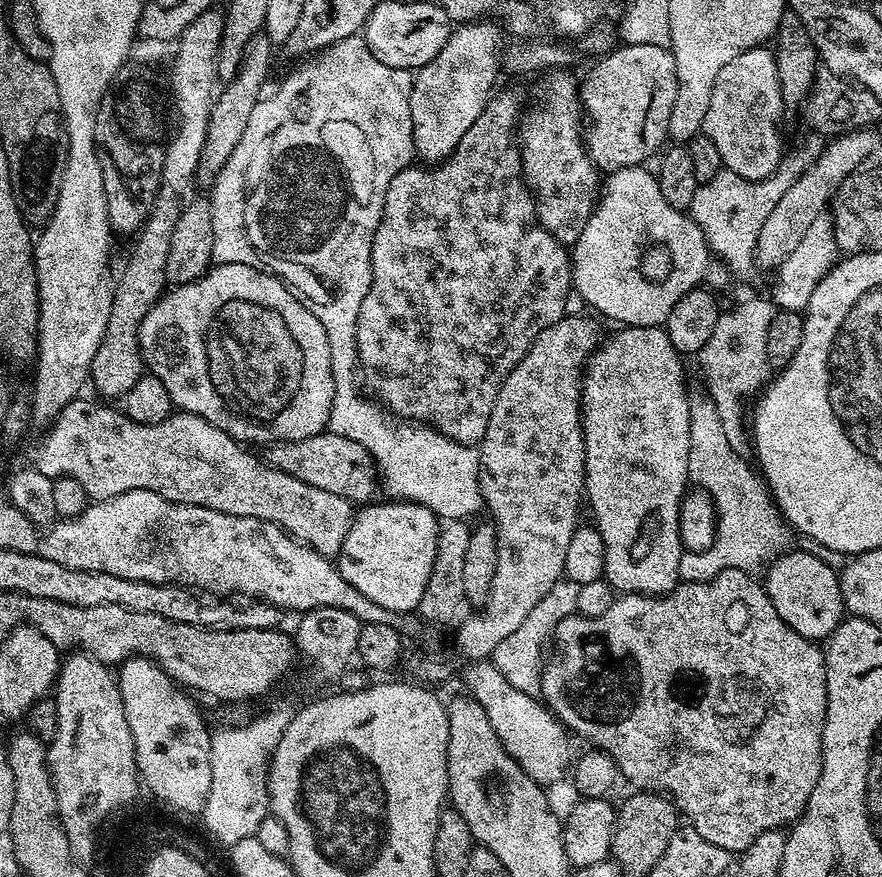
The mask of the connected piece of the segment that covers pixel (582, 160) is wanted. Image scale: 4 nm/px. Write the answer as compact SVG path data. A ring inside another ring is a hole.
M568 70L549 71L544 80L544 104L536 104L532 113L518 124L518 147L522 175L536 201L536 217L540 225L559 244L578 242L582 230L598 199L602 176L588 156L582 135L580 84Z

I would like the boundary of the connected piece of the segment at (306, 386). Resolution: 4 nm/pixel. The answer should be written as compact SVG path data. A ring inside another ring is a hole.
M216 264L196 281L175 285L171 291L161 296L158 303L146 314L140 327L140 352L144 356L145 369L166 386L173 405L179 411L206 418L206 422L218 426L237 442L248 446L271 446L277 442L301 440L323 432L328 427L330 406L334 398L334 382L337 377L333 376L330 366L330 342L326 338L326 330L322 330L322 322L318 322L318 318L314 318L314 314L310 314L310 310L306 310L306 306L302 306L302 302L298 302L294 294L290 294L290 290L280 279L260 268L245 264Z

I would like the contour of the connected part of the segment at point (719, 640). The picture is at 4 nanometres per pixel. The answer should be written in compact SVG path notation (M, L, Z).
M727 568L713 580L681 582L667 595L624 594L616 598L601 617L573 614L562 618L555 631L554 647L541 674L539 693L548 710L569 733L577 732L582 739L589 740L593 749L608 753L617 764L619 775L625 781L628 779L633 789L667 794L679 815L707 841L731 854L743 854L754 838L772 828L783 829L804 813L824 765L822 736L828 709L824 653L819 643L802 638L802 634L790 630L790 626L778 618L778 610L774 610L759 579L742 570Z

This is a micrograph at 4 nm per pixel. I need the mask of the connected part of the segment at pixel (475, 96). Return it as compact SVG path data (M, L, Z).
M473 22L453 27L446 46L442 46L442 50L413 75L410 90L412 146L425 165L435 166L452 156L466 130L478 122L482 110L488 105L490 93L497 87L496 75L500 76L502 72L500 32L501 25L496 22Z

